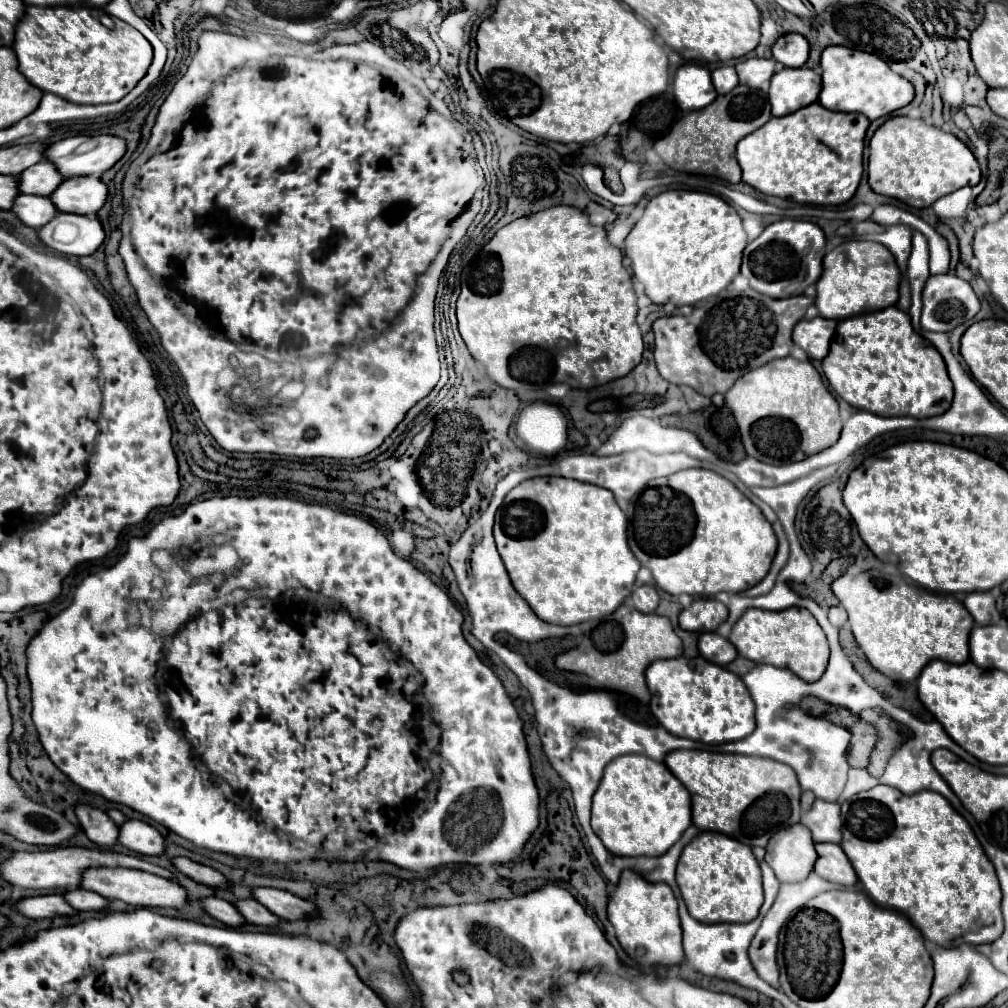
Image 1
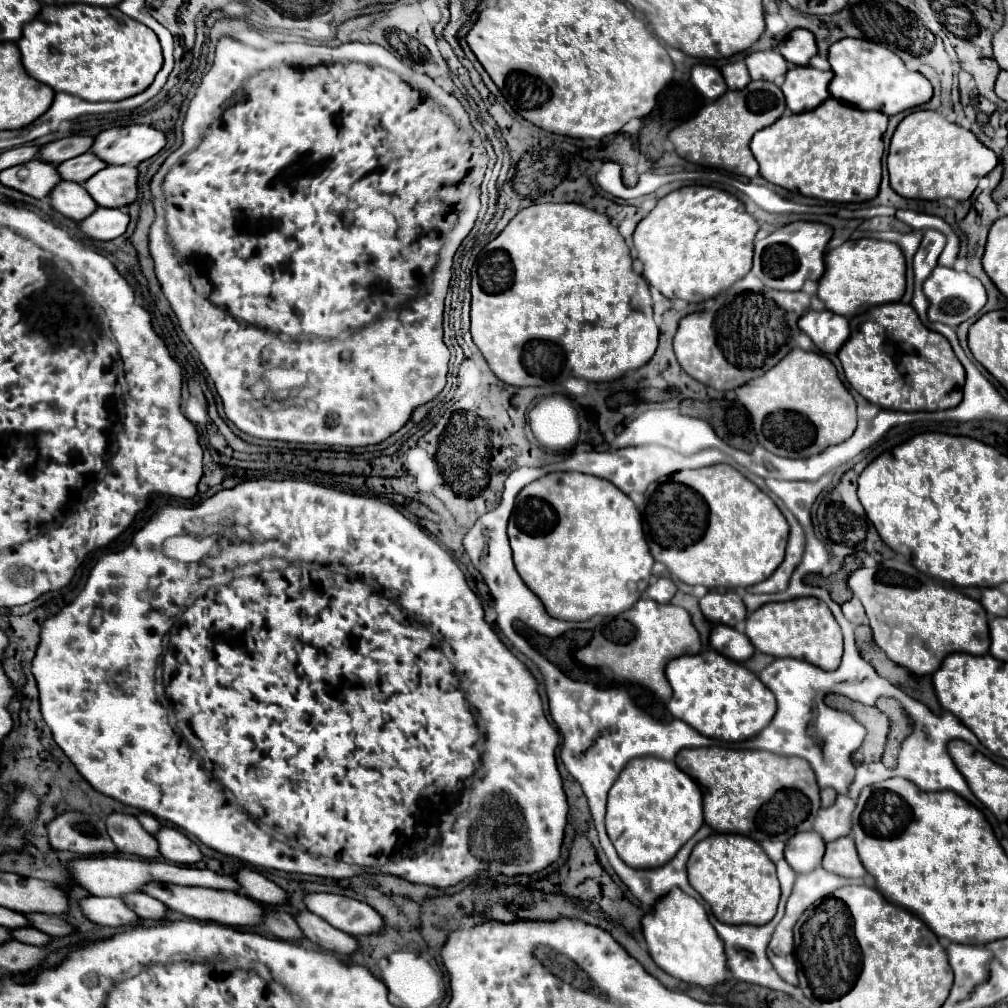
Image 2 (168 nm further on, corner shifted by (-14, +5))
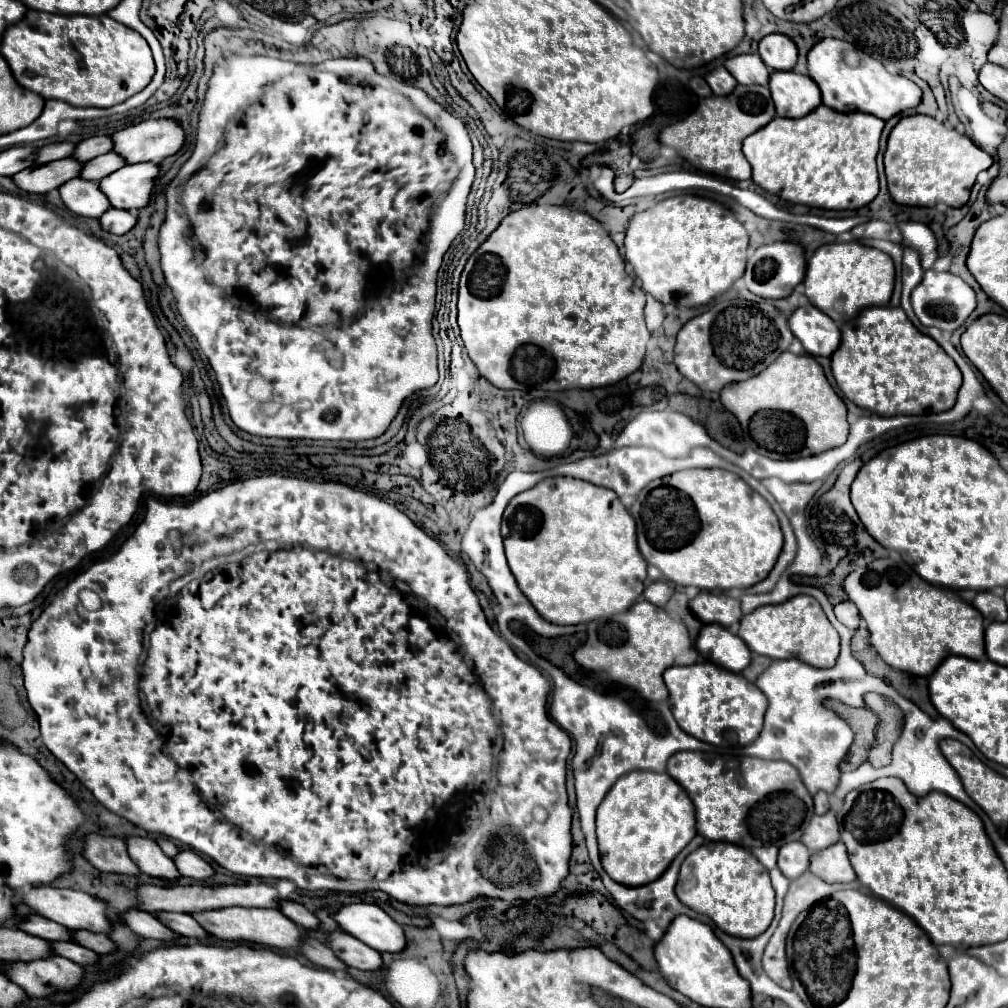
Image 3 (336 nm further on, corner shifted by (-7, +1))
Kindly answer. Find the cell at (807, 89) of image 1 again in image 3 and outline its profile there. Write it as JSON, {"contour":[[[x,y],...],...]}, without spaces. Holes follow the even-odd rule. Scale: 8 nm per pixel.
{"contour":[[[773,72],[769,78],[769,88],[777,116],[781,118],[807,116],[807,112],[821,104],[817,84],[797,72]]]}

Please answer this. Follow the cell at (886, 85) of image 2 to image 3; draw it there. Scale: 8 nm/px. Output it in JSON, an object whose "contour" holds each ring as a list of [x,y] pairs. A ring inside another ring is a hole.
{"contour":[[[825,38],[817,42],[807,54],[807,70],[809,78],[813,78],[821,90],[821,102],[839,112],[859,110],[879,116],[881,120],[889,120],[891,116],[915,108],[921,102],[921,90],[915,82],[897,74],[889,74],[879,60],[871,58],[845,40]]]}

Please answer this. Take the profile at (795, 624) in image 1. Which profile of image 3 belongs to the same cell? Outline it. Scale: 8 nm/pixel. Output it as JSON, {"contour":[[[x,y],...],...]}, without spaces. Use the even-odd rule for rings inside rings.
{"contour":[[[793,596],[787,602],[761,606],[741,618],[739,636],[747,646],[769,658],[799,658],[815,668],[831,668],[819,664],[835,664],[839,656],[839,634],[827,620],[821,604],[811,596]]]}

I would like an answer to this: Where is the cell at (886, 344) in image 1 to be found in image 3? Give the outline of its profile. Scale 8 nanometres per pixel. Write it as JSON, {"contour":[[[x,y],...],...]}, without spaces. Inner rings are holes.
{"contour":[[[865,308],[855,320],[841,326],[841,346],[831,356],[837,386],[859,408],[879,416],[927,414],[953,408],[961,386],[959,368],[929,336],[921,334],[901,308]]]}

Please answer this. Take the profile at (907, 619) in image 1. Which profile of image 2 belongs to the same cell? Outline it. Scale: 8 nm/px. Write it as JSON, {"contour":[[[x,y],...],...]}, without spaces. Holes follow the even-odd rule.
{"contour":[[[882,564],[876,568],[858,568],[848,578],[850,590],[866,610],[874,642],[890,660],[916,676],[926,676],[934,674],[952,652],[970,652],[974,656],[988,652],[988,614],[980,602],[964,596],[956,588],[940,586],[932,576],[912,564],[896,564],[896,568]]]}

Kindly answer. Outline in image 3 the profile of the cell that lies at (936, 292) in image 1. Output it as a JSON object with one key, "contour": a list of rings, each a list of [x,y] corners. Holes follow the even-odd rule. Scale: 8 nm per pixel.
{"contour":[[[927,270],[923,280],[919,282],[919,286],[911,292],[911,304],[913,304],[915,316],[919,318],[919,322],[923,326],[935,326],[939,330],[953,332],[975,310],[975,292],[969,288],[967,282],[963,282],[959,276],[955,276],[951,272]]]}

